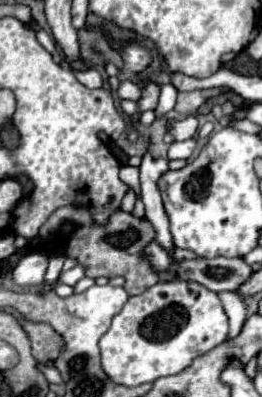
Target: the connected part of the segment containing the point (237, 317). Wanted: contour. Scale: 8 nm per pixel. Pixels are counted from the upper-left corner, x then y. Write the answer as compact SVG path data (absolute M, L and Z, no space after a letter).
M222 291L218 295L220 295L222 307L230 319L230 333L226 337L230 341L236 335L240 335L240 331L242 331L242 325L246 321L246 301L242 299L240 293L232 293L232 291Z

